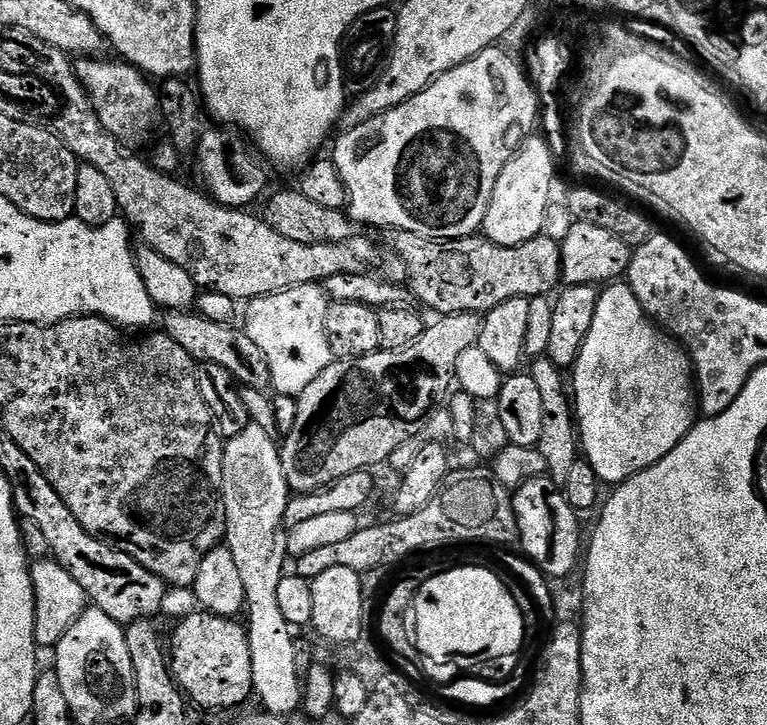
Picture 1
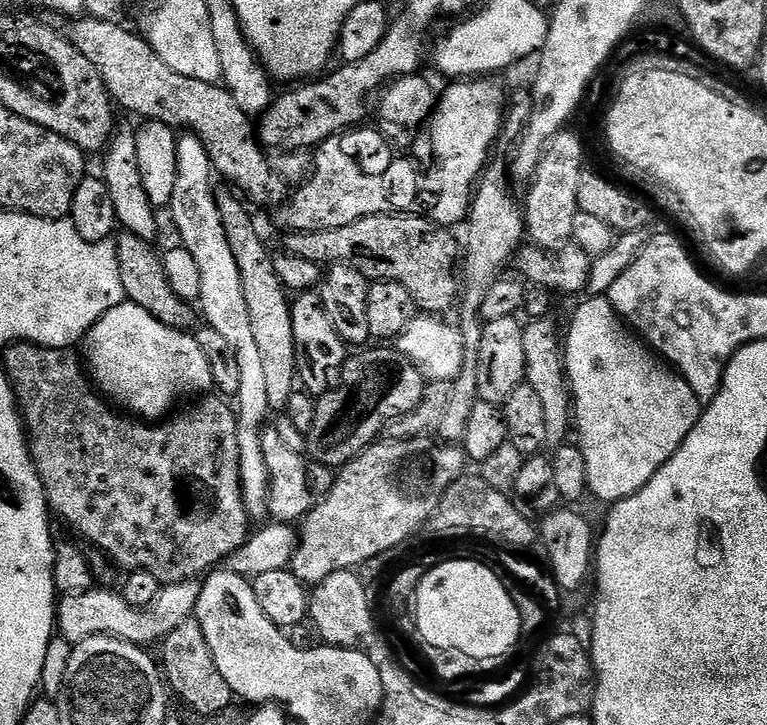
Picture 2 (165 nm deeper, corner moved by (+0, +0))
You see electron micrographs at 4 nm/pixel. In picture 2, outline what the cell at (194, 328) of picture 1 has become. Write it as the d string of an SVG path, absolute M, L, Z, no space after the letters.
M121 231L115 237L114 243L118 260L118 274L122 278L125 297L131 303L142 306L142 310L154 314L154 318L158 318L158 322L162 322L166 326L181 330L191 329L193 327L193 305L189 301L180 298L171 289L163 268L161 253L159 251L156 253L152 249L153 245L151 243L125 231Z

